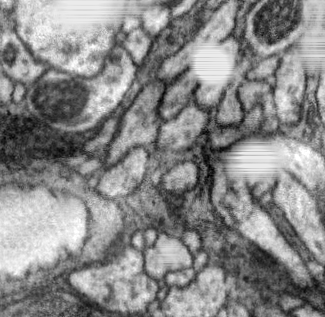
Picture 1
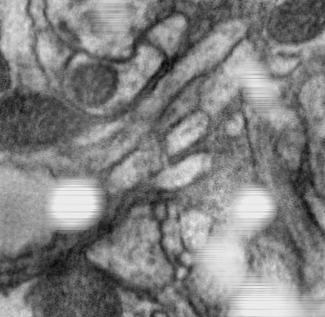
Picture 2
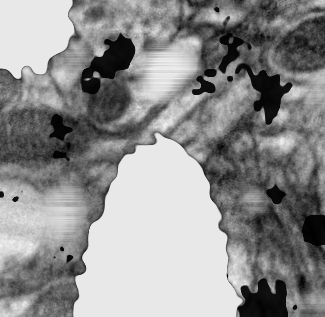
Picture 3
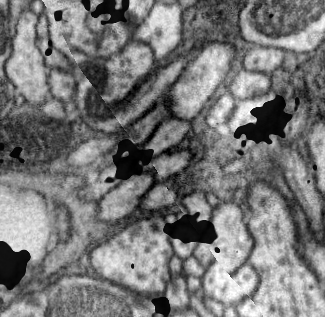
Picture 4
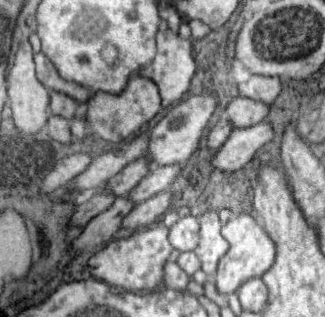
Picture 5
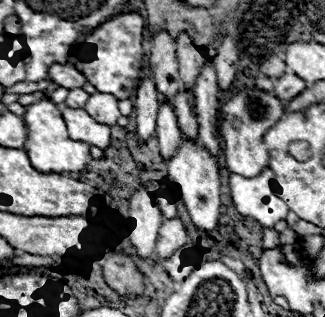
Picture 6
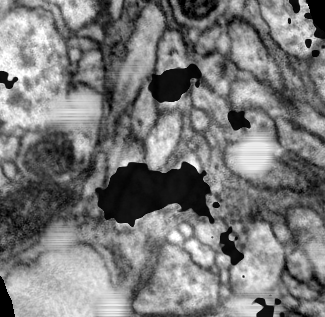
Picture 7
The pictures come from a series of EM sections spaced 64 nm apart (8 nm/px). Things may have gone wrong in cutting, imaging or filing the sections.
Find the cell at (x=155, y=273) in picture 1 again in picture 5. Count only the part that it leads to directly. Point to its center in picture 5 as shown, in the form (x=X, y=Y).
(x=184, y=236)

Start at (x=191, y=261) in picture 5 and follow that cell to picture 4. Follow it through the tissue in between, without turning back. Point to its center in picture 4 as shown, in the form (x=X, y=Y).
(x=192, y=268)

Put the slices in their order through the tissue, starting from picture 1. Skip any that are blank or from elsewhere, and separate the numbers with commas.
1, 7, 2, 3, 4, 6, 5

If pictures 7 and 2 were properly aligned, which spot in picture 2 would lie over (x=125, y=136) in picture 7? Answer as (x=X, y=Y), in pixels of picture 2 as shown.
(x=165, y=104)

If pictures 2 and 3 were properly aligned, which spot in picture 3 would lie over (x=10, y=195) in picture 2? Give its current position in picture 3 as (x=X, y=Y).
(x=16, y=207)

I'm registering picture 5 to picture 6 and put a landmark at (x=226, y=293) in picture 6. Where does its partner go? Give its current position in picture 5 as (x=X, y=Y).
(x=264, y=32)

